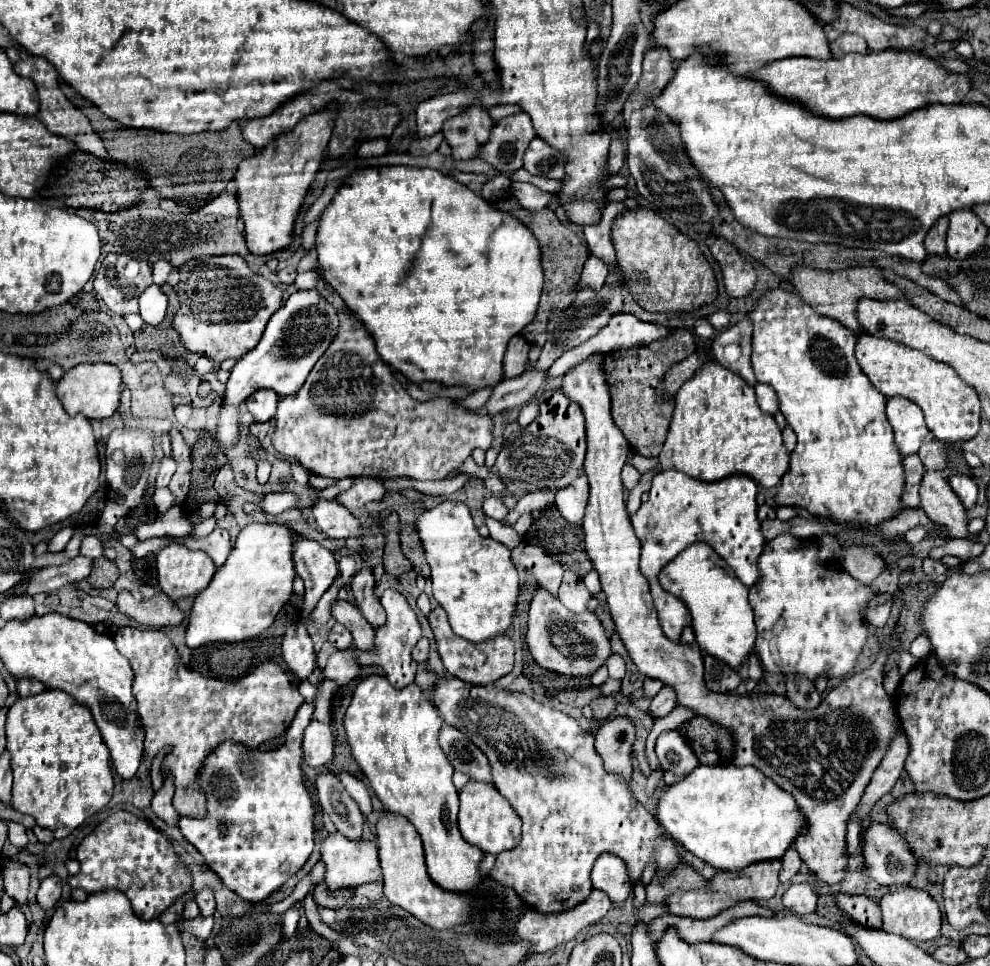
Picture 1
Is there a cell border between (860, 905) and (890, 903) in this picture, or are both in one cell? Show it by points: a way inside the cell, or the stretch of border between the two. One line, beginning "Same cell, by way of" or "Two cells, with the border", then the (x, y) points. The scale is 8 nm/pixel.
Two cells, with the border (879, 904), (879, 909), (881, 909), (882, 911), (883, 929)

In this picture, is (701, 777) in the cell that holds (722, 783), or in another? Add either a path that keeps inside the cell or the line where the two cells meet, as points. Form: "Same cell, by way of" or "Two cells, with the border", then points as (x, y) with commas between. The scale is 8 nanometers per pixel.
Same cell, by way of (712, 779)

